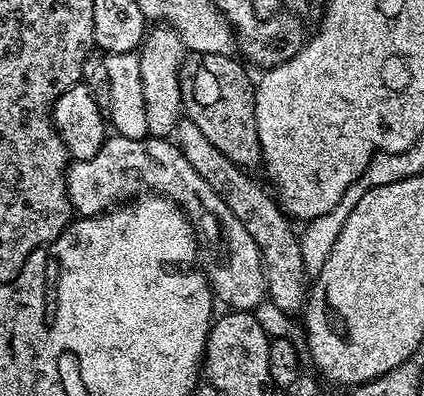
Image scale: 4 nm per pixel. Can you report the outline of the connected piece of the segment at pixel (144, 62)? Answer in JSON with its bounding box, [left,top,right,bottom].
[138,25,187,138]

